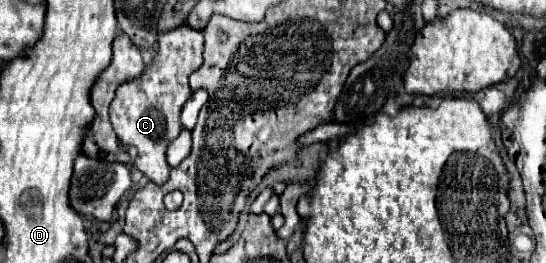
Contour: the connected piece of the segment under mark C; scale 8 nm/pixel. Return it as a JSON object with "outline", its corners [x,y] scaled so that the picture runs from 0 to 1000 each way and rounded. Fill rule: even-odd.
{"outline":[[[344,95],[311,125],[297,125],[289,148],[289,209],[278,247],[267,255],[260,293],[220,323],[201,399],[201,460],[216,529],[223,536],[223,551],[245,551],[253,567],[245,627],[286,703],[300,703],[308,688],[311,627],[304,612],[304,567],[308,544],[333,498],[330,407],[337,407],[337,392],[352,361],[344,293],[370,240],[370,179],[370,125]]]}

